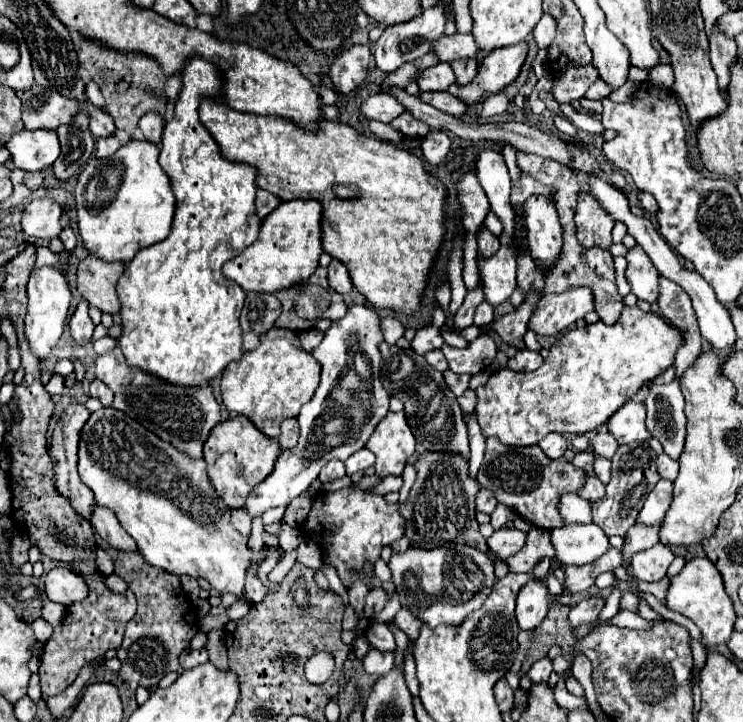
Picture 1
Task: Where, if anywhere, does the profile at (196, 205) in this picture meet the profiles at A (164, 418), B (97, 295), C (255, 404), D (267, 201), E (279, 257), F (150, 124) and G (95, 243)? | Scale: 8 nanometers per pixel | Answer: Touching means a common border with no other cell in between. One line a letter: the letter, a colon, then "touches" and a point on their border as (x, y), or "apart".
A: touches (157, 376)
B: touches (116, 291)
C: touches (233, 362)
D: touches (255, 205)
E: touches (235, 256)
F: touches (161, 134)
G: touches (174, 206)

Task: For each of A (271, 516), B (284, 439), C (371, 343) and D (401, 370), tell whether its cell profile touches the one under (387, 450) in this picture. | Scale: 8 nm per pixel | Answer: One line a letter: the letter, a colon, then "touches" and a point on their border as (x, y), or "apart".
A: apart
B: apart
C: touches (375, 428)
D: touches (410, 429)

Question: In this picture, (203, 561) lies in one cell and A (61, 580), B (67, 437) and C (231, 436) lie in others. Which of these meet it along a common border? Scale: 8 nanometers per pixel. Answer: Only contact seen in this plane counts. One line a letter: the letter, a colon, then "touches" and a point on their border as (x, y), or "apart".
A: apart
B: touches (77, 462)
C: touches (214, 487)

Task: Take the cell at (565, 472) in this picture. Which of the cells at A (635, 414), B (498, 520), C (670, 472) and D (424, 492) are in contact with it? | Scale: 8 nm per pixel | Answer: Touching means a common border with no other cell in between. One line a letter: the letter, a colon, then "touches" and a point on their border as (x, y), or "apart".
A: apart
B: touches (507, 506)
C: apart
D: touches (478, 482)

